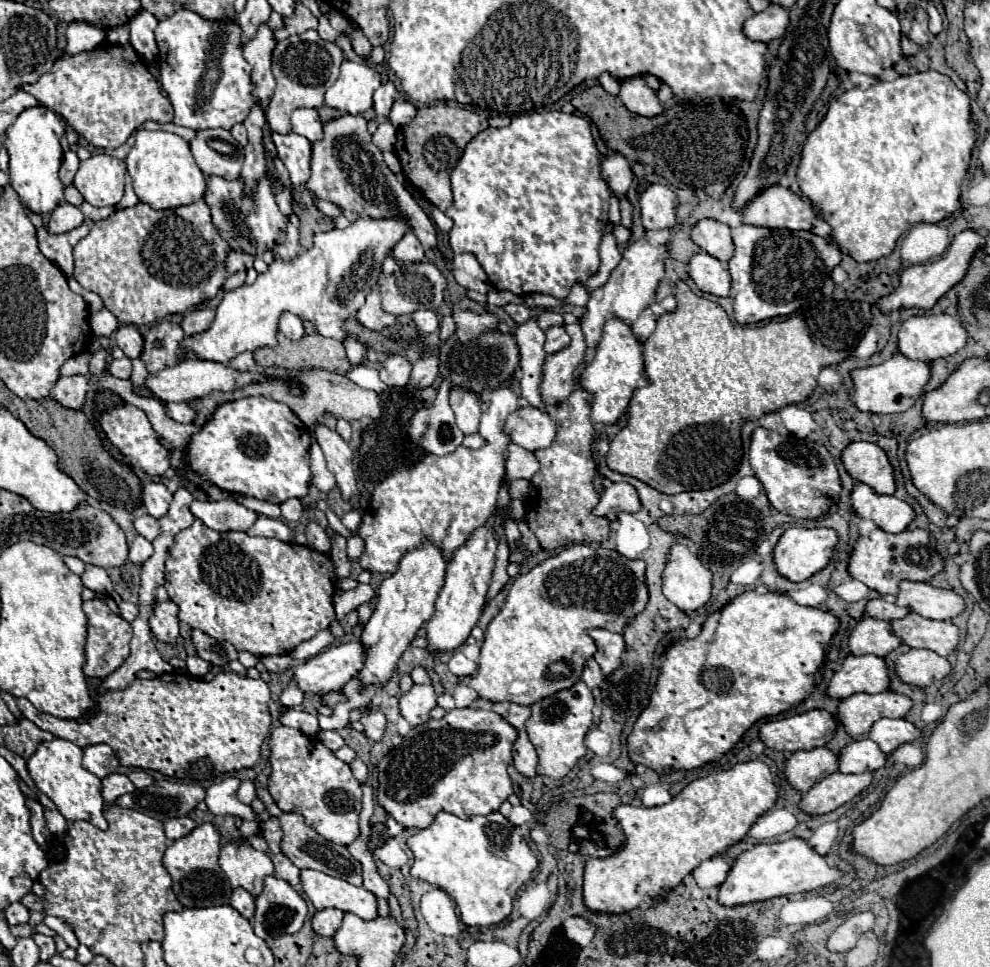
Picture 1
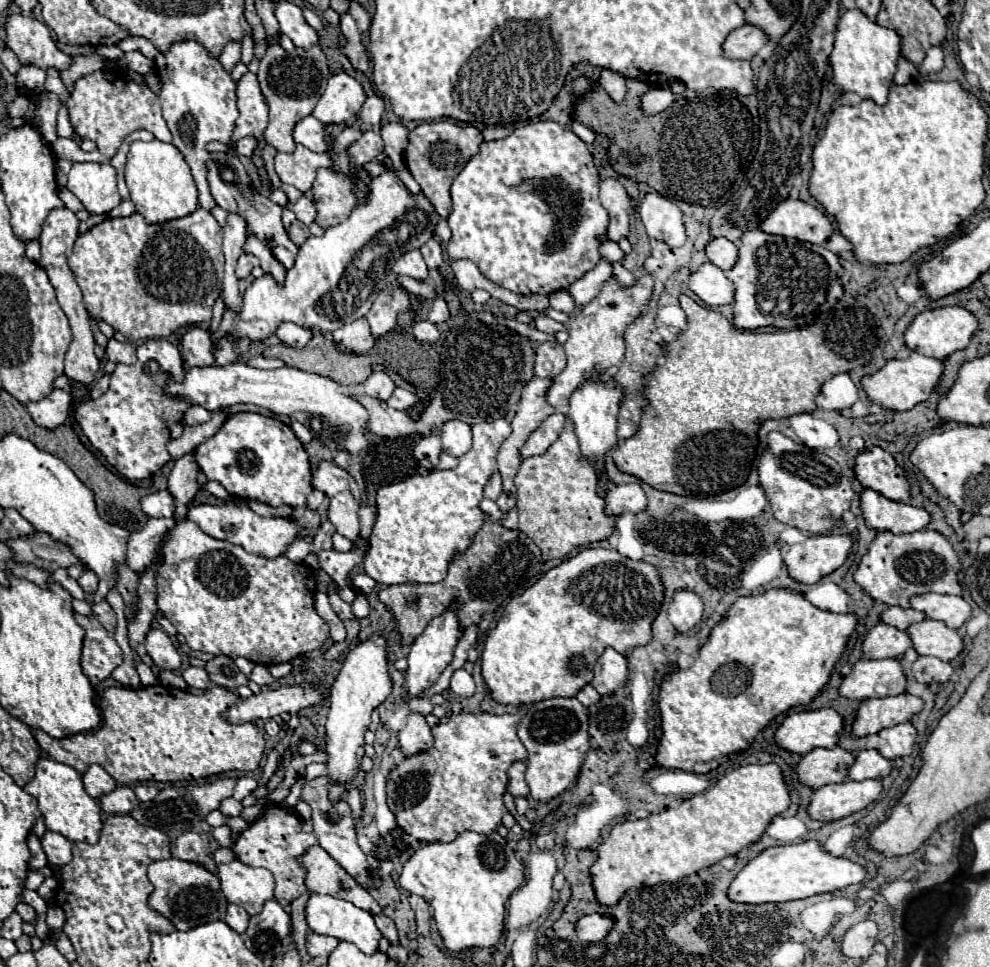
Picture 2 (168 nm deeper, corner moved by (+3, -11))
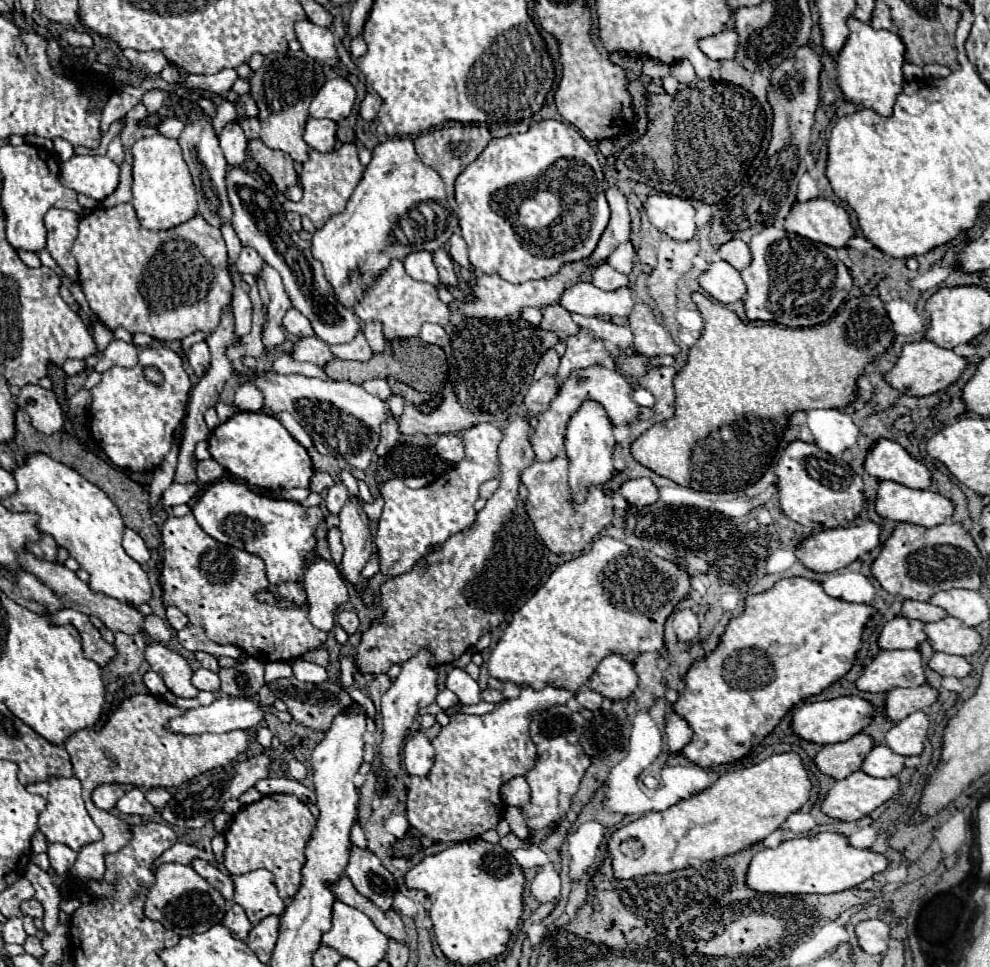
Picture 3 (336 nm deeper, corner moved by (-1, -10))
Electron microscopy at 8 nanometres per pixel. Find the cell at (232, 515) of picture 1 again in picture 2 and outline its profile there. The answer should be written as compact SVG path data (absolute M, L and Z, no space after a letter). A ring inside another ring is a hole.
M223 502L223 504L199 504L193 506L187 512L187 518L191 522L195 522L205 534L219 538L219 540L227 540L231 544L239 544L243 546L247 552L253 552L257 556L263 558L275 558L281 556L289 544L297 538L299 526L295 520L285 520L285 518L263 518L257 516L251 508L239 508L231 502Z

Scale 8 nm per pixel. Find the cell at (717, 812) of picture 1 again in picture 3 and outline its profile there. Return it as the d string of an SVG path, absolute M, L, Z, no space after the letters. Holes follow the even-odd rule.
M775 753L753 767L745 767L741 771L731 771L721 775L711 787L701 791L695 797L683 799L677 805L669 807L661 813L647 813L645 817L617 829L609 839L609 851L613 857L613 871L617 879L633 879L637 875L647 873L669 873L687 867L689 859L711 861L717 857L739 853L759 841L763 841L769 833L779 829L785 819L799 811L811 795L811 779L803 767L803 761L797 753Z

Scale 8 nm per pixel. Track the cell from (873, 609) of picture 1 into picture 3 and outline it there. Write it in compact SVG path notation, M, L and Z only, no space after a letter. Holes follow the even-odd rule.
M905 601L903 603L903 611L901 611L903 617L909 617L909 619L919 619L919 621L939 621L947 615L945 609L941 607L935 607L931 603L921 603L921 601Z

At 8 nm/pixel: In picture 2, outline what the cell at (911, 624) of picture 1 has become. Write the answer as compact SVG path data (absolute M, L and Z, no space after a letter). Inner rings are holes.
M937 620L917 622L905 632L919 656L935 656L943 662L951 662L963 648L963 640L959 638L959 634Z

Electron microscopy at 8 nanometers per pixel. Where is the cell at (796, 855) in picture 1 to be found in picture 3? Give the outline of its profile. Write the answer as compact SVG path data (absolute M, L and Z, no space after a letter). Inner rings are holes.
M817 833L811 837L787 839L775 849L759 851L747 873L747 885L763 893L841 893L845 889L857 887L871 879L875 873L885 871L889 859L881 853L869 849L853 847L841 833Z

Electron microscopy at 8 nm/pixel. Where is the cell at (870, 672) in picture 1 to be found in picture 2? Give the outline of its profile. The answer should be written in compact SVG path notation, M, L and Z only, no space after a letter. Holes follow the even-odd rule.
M859 660L839 686L839 694L849 700L869 700L897 696L905 692L905 676L899 660Z

